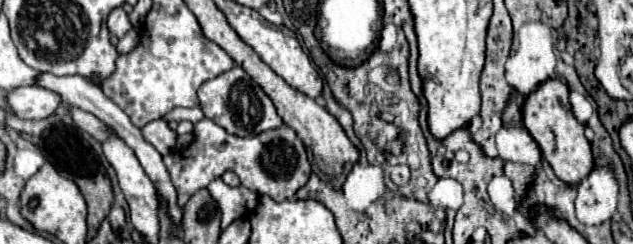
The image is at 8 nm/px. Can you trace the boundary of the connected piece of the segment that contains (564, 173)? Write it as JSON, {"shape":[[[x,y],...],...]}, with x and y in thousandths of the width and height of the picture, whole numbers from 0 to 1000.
{"shape":[[[869,324],[869,332],[856,340],[828,422],[825,496],[828,496],[828,520],[834,529],[834,545],[850,586],[850,602],[856,611],[856,635],[866,660],[866,676],[872,684],[875,717],[888,750],[910,758],[926,717],[932,717],[932,701],[938,693],[935,611],[923,553],[923,512],[916,496],[910,496],[910,480],[904,471],[894,340],[888,340],[882,324]]]}

